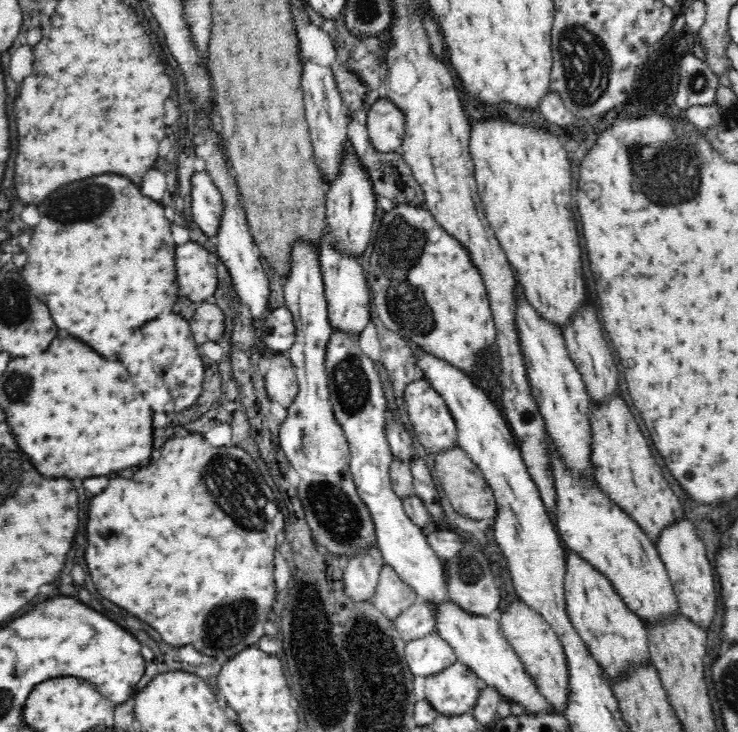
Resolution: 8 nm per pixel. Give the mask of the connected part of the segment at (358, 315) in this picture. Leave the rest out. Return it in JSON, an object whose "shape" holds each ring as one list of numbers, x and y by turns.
{"shape":[[322,239,318,249,331,330,341,330,346,334,352,334,352,332,360,334,366,328,366,324,368,324,373,313,373,307,368,303,371,290,369,290,367,277,364,276,362,266,357,262,358,258,353,258,349,254,342,254,327,240]]}

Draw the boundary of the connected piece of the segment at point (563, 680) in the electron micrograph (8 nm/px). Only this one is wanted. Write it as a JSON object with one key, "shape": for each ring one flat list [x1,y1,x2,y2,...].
{"shape":[[512,601,503,613,497,613,503,637,513,646,525,671,538,686,538,691,559,713,570,697,566,655,555,630,541,614,532,610,524,601]]}

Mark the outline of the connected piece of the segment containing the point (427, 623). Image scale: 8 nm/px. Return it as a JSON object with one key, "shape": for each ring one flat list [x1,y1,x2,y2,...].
{"shape":[[426,602,406,607,395,620,396,630,406,642,434,633,435,624,434,609]]}

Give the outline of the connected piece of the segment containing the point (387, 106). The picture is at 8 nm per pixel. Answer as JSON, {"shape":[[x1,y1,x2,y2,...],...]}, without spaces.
{"shape":[[378,98,368,110,367,130,378,152,399,151,405,137,404,113,390,99]]}

